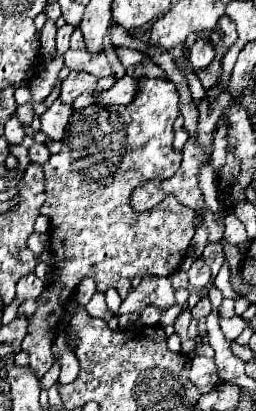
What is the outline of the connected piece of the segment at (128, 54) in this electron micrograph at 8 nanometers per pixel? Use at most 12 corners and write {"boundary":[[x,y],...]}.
{"boundary":[[117,47],[117,53],[123,67],[139,65],[149,59],[149,55]]}

